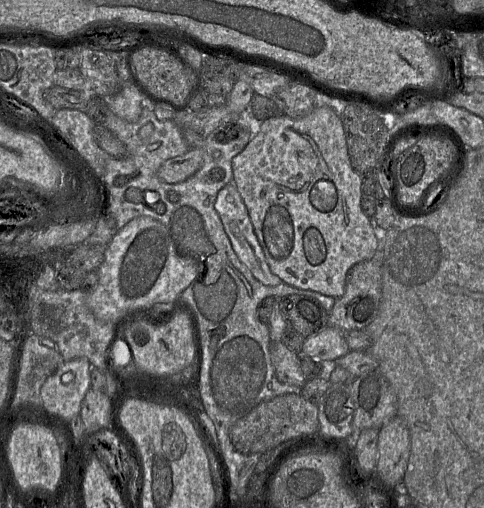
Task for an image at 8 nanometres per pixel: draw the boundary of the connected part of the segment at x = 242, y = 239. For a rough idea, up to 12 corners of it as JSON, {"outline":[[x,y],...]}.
{"outline":[[233,180],[214,208],[233,250],[267,286],[283,281],[270,270]]}

